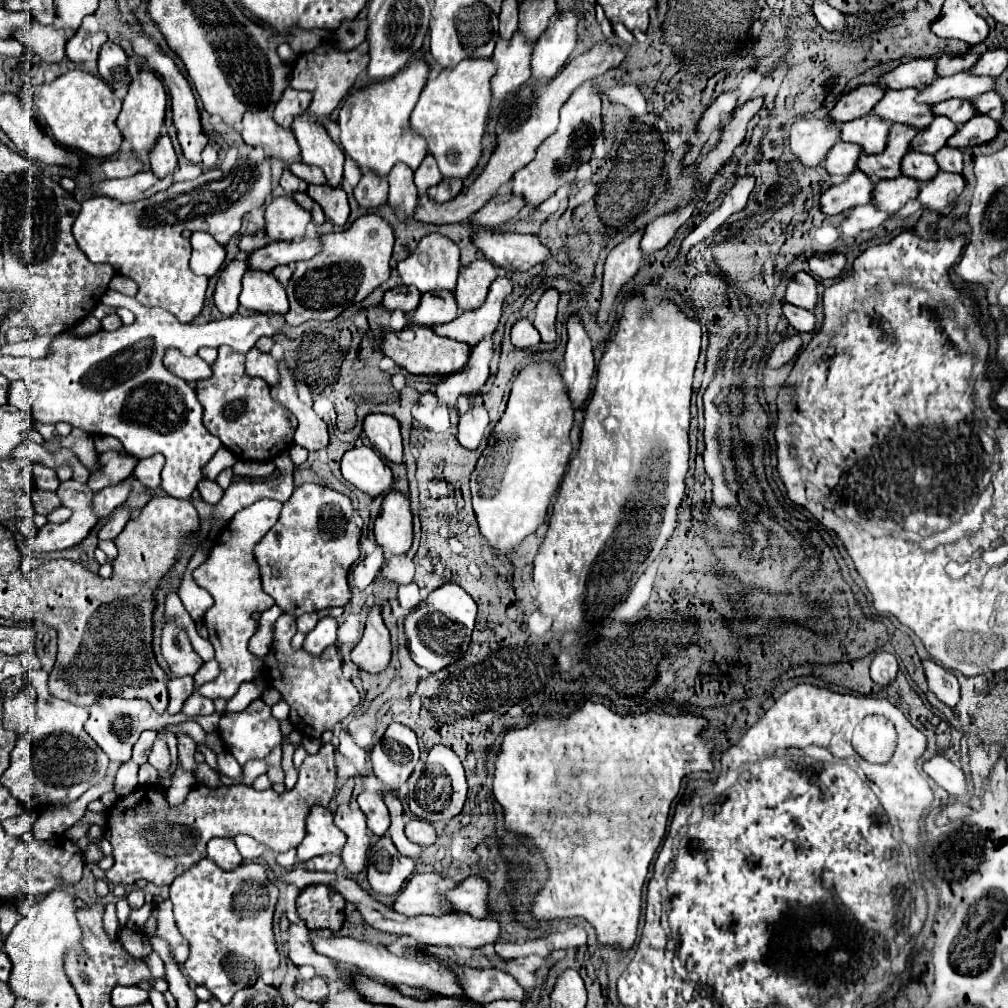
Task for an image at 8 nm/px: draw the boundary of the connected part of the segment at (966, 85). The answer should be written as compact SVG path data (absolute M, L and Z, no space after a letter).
M963 70L959 74L947 76L947 78L939 78L935 80L935 84L929 84L921 94L919 100L923 102L943 102L949 98L963 98L963 100L971 100L981 96L983 92L991 92L995 90L995 78L993 76L977 76L971 70Z

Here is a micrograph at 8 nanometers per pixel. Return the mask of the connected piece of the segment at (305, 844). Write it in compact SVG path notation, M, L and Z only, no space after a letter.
M313 806L307 816L307 834L297 846L299 862L323 854L341 854L347 836L333 824L333 812L325 806Z

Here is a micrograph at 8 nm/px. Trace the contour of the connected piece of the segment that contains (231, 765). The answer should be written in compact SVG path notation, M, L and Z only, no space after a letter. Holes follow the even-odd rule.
M223 751L217 755L217 770L219 770L221 774L230 777L236 782L240 782L241 780L242 767L229 752ZM223 753L227 753L227 755Z

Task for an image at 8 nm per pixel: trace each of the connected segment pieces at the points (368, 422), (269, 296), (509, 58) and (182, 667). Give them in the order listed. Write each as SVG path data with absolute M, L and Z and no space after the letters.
M369 414L363 420L363 430L373 448L389 462L403 462L403 444L399 422L389 414Z
M245 272L239 302L243 308L261 314L285 314L289 308L283 284L277 282L269 272Z
M515 32L511 40L499 38L491 60L497 66L491 80L491 94L495 102L503 104L507 96L519 92L519 88L531 78L531 44L527 44L519 32Z
M167 618L163 628L161 652L175 676L195 676L197 670L203 666L201 656L191 648L183 628L177 628Z

